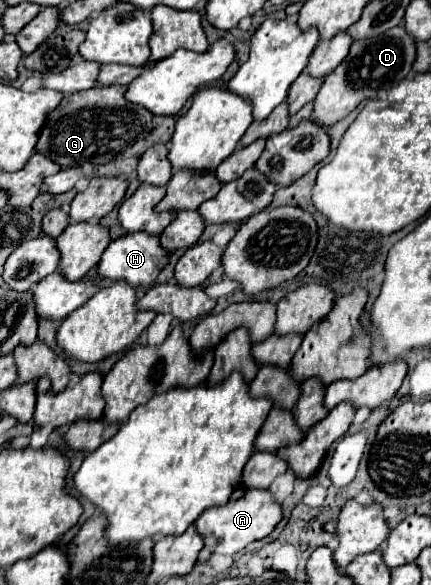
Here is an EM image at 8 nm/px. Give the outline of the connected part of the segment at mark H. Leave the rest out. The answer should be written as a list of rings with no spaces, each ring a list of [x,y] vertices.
[[[127,233],[109,243],[105,253],[101,255],[97,273],[103,279],[103,283],[123,279],[131,287],[151,287],[155,283],[157,275],[161,273],[161,269],[167,265],[167,261],[169,261],[169,253],[159,245],[159,237],[147,235],[147,233]]]

